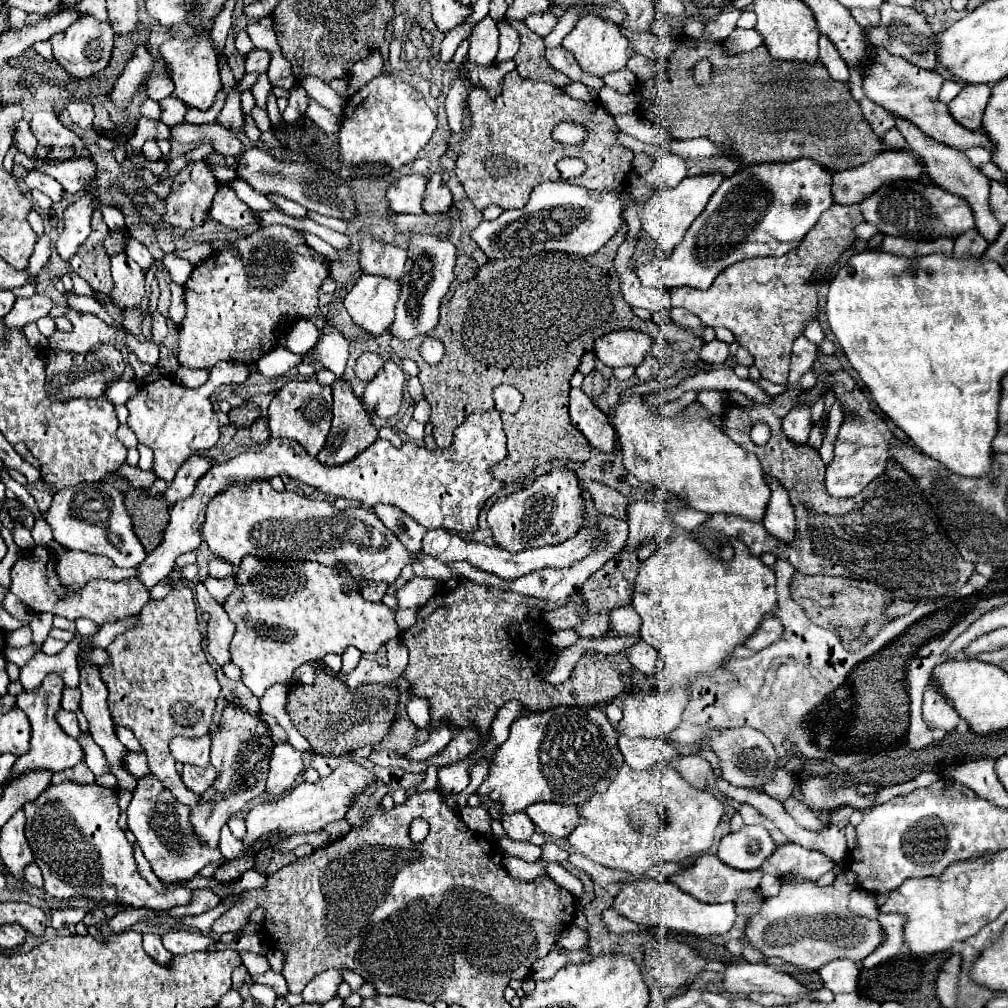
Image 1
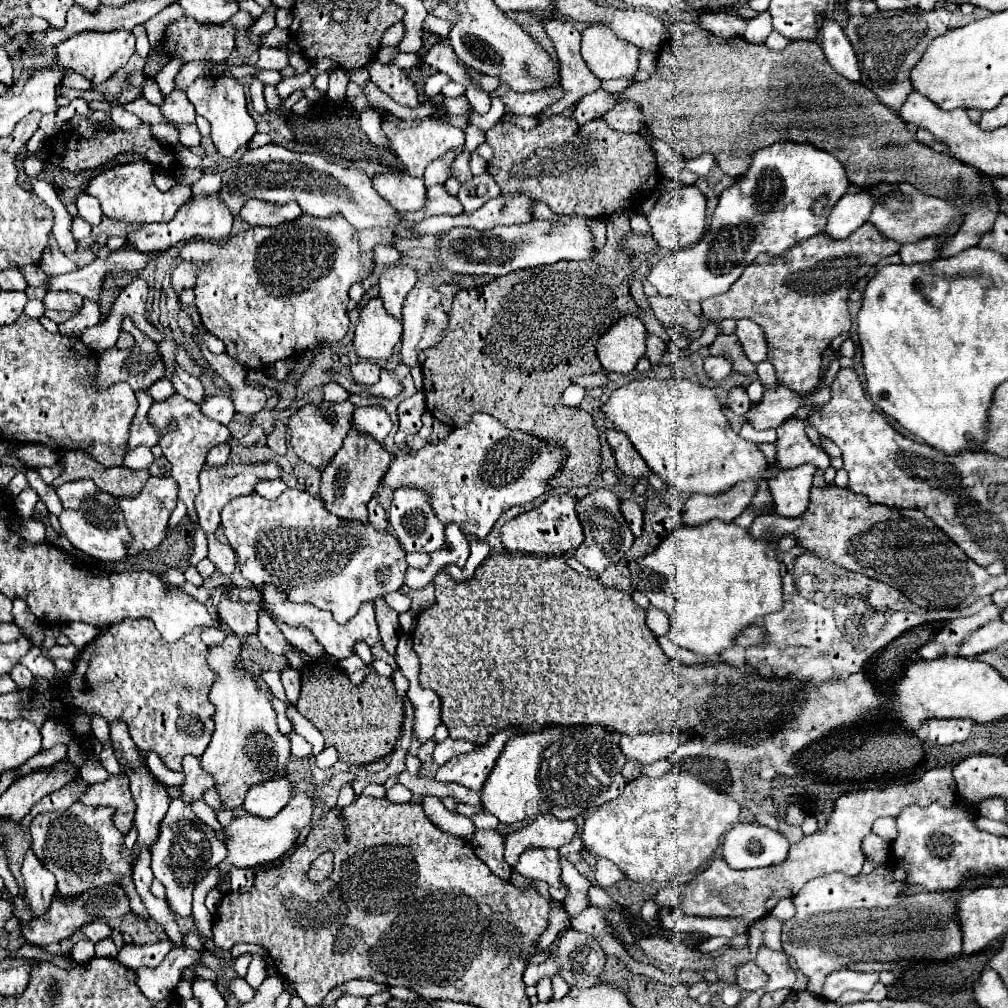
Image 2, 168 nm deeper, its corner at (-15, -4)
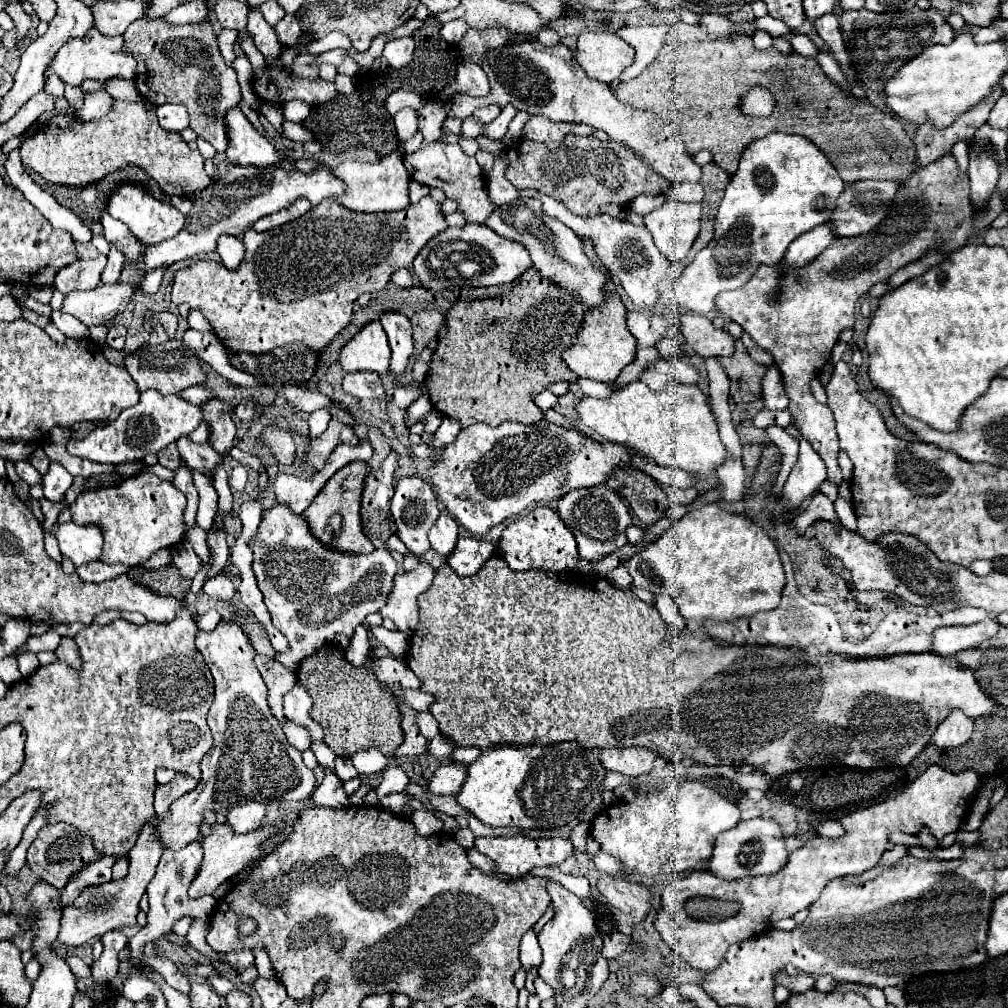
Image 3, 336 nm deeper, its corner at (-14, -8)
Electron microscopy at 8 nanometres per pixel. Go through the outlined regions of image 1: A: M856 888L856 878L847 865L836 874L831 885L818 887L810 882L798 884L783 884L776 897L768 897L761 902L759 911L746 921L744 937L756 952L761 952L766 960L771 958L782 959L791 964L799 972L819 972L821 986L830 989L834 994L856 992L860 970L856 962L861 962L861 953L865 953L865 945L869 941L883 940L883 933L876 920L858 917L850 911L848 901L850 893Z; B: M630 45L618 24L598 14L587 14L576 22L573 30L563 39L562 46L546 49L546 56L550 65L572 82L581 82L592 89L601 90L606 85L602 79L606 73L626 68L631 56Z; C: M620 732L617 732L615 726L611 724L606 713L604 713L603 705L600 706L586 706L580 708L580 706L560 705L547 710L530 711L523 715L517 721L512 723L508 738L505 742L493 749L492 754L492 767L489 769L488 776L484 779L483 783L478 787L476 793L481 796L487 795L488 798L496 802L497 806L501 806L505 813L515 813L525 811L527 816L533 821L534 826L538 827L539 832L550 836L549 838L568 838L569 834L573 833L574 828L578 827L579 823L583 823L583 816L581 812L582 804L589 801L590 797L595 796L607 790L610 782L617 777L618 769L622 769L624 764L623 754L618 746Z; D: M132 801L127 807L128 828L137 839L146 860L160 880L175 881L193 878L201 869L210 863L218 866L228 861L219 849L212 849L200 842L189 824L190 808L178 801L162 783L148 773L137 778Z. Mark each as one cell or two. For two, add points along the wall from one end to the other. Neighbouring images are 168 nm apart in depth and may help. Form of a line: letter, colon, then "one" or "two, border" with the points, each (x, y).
A: two, border (855, 962), (846, 957), (833, 958), (823, 964), (819, 971)
B: two, border (562, 46), (574, 56), (583, 70), (601, 78)
C: two, border (580, 807), (576, 804), (541, 800), (529, 804), (523, 810)
D: one

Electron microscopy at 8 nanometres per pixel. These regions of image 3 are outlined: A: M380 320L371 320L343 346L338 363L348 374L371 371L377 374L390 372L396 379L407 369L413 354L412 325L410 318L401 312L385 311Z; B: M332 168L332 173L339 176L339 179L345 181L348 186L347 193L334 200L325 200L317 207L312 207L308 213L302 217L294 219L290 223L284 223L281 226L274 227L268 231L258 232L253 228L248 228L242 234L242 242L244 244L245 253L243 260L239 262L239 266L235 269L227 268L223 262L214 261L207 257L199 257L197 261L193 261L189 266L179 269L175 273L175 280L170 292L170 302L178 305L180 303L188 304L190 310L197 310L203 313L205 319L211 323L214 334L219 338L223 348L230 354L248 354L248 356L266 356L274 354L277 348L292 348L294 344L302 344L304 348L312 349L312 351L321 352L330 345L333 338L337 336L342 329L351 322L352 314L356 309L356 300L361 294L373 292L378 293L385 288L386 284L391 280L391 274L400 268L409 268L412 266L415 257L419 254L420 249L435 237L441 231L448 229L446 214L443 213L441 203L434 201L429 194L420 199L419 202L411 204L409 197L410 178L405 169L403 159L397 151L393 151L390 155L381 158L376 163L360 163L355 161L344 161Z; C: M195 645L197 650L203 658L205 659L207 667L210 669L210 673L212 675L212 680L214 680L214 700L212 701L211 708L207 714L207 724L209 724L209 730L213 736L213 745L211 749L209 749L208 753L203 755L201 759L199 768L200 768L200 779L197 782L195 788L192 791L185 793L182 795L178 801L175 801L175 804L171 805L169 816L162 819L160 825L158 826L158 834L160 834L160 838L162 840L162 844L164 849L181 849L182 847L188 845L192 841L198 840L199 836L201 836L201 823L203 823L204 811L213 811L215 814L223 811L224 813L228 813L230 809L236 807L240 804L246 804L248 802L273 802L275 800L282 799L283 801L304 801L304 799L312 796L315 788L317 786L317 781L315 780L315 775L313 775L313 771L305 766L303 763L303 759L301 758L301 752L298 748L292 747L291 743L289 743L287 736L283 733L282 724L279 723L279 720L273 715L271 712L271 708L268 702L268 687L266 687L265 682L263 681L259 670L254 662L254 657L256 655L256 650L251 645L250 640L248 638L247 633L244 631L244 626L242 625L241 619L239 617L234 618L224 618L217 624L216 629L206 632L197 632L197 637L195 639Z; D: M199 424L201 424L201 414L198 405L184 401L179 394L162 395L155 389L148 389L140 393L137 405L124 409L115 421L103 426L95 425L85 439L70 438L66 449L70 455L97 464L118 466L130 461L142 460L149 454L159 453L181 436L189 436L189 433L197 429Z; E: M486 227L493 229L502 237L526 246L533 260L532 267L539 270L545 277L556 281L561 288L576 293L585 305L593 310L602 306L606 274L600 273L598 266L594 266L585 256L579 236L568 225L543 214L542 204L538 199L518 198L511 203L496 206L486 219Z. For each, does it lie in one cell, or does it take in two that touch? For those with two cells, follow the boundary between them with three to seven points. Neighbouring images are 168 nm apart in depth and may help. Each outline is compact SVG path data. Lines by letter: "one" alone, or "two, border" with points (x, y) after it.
A: two, border (380, 320), (391, 352), (389, 371)
B: two, border (334, 199), (346, 208), (371, 213), (398, 211), (410, 204)
C: one
D: one
E: one

